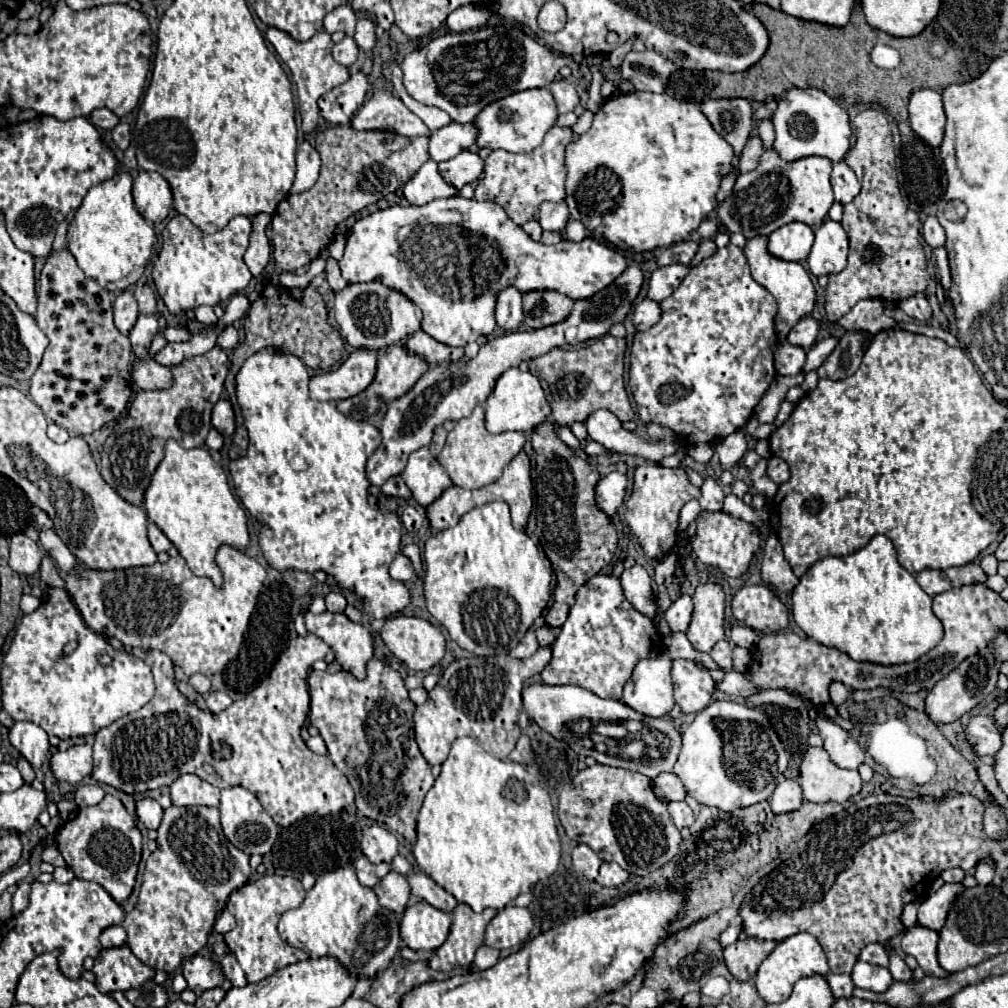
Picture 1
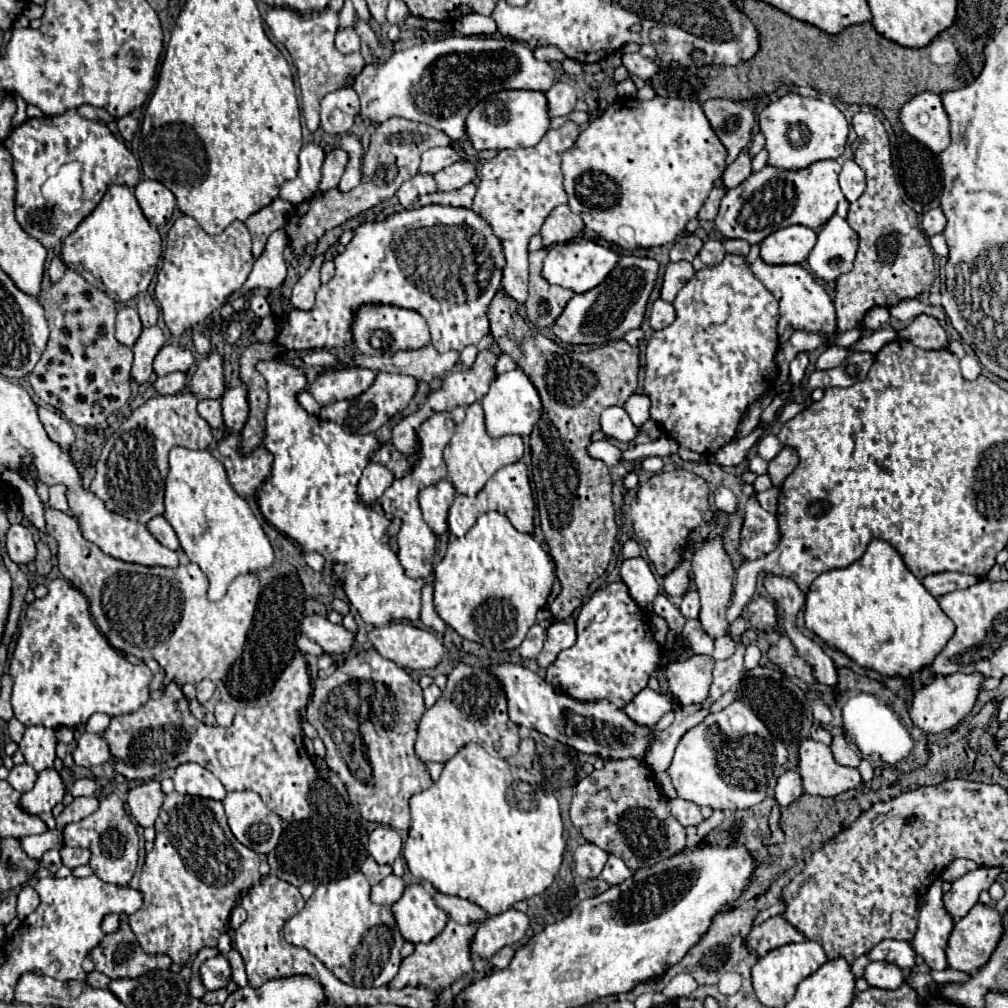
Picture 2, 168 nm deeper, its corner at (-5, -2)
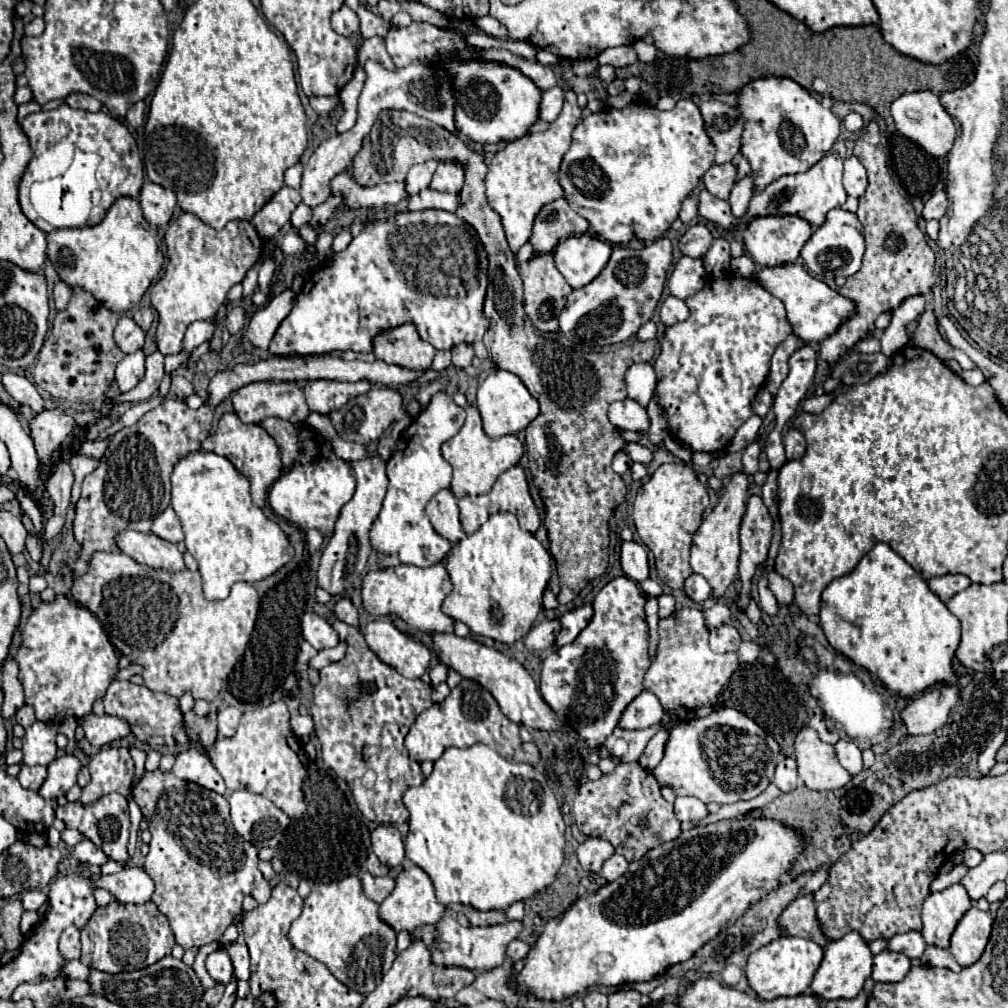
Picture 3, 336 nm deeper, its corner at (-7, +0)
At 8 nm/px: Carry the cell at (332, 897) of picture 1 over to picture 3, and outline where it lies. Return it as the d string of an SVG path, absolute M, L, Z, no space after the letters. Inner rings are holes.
M348 876L330 884L316 884L298 920L292 922L288 938L294 948L320 960L348 988L368 994L390 970L396 958L396 932L378 916L378 904L362 892L358 876Z

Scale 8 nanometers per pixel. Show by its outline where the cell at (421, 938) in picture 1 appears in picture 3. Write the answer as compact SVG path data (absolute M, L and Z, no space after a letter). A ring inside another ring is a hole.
M410 866L406 870L402 870L396 878L396 888L394 892L380 904L380 918L390 924L396 932L414 932L420 926L430 926L436 924L438 920L442 920L446 912L446 906L440 904L434 896L434 884L430 880L430 876L418 868L418 866Z

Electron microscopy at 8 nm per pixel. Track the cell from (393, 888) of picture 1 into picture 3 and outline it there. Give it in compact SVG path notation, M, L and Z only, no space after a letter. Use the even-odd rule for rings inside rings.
M362 874L364 876L364 880L362 880L362 888L364 888L364 894L370 898L370 900L374 900L374 902L382 902L392 890L394 890L394 880L390 878L390 876L382 876L382 878L376 878L376 876L372 876L372 874Z

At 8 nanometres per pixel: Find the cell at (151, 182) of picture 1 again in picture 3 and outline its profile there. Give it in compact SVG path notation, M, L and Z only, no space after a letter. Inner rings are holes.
M144 182L140 190L140 206L142 206L144 218L152 226L166 226L176 206L176 194L172 190L162 188L160 184Z

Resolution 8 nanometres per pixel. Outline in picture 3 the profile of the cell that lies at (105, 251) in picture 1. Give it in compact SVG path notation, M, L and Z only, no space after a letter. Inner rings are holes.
M130 196L118 198L96 226L52 230L48 234L48 258L62 282L82 286L116 314L138 306L164 262L156 232L142 216L138 200Z

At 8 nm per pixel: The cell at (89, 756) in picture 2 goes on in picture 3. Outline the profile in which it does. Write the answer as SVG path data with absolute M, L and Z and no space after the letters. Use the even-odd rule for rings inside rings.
M88 714L82 718L82 728L86 732L86 740L94 746L94 748L102 748L106 744L112 744L124 736L130 734L130 726L116 716L96 716L96 714Z

